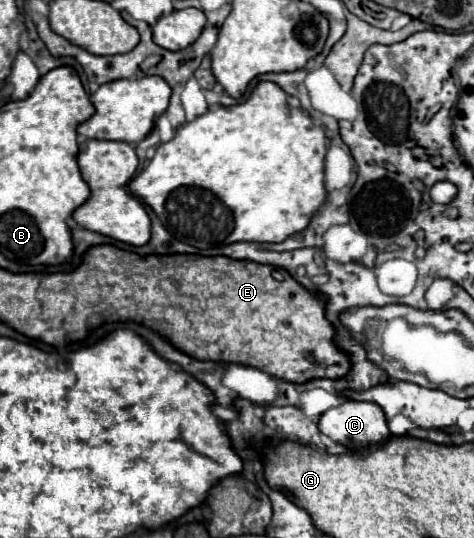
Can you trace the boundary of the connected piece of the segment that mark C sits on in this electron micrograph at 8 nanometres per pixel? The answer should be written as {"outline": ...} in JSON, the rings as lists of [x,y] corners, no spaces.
{"outline":[[[343,401],[339,407],[327,409],[319,419],[319,431],[351,451],[365,449],[367,445],[381,445],[391,437],[387,429],[387,419],[381,407],[375,403],[365,403],[365,401]]]}

